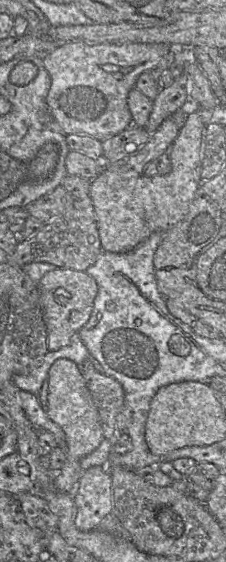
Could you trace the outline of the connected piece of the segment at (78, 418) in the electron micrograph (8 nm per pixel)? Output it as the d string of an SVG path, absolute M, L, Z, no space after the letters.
M58 359L48 372L47 416L65 433L67 443L66 460L61 470L54 472L54 487L57 491L71 494L83 473L81 460L96 450L104 439L98 410L93 402L79 367L69 359Z

